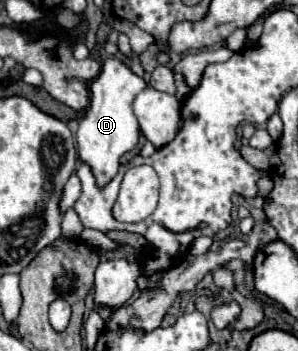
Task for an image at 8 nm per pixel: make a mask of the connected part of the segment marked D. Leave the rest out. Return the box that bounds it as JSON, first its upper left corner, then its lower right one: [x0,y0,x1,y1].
[75,56,147,186]

